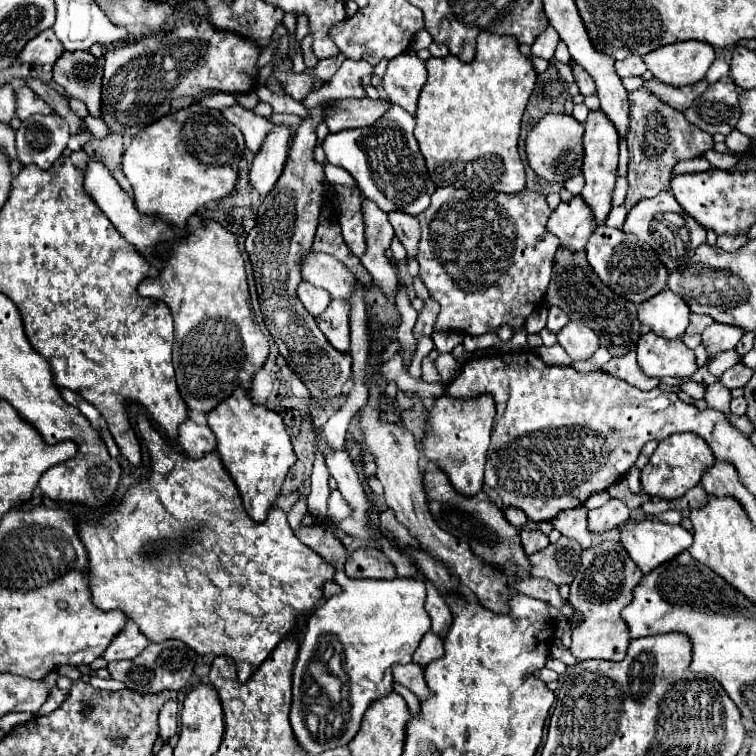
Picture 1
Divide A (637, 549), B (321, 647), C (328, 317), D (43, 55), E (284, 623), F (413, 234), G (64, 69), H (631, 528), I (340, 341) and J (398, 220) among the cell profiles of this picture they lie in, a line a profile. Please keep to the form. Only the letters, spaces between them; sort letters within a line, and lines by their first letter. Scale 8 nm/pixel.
A H
B
C I
D
E
F J
G

